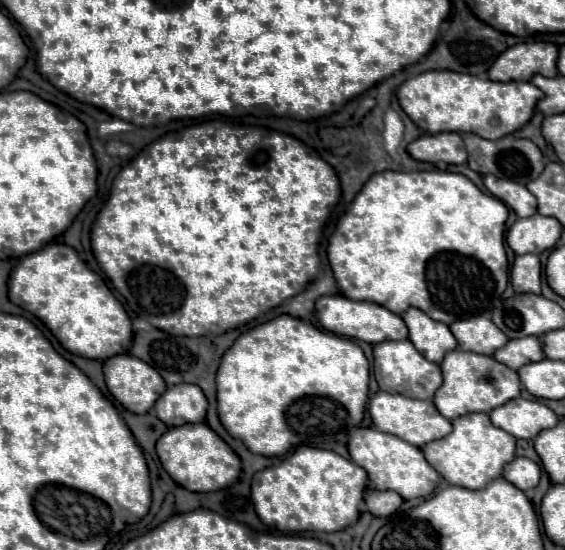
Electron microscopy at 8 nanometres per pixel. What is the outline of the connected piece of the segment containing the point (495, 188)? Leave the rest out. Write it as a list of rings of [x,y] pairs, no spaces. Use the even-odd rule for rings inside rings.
[[[484,175],[484,185],[494,197],[512,207],[518,217],[530,217],[538,211],[536,197],[520,183],[514,183],[510,179],[498,179],[494,175]]]

